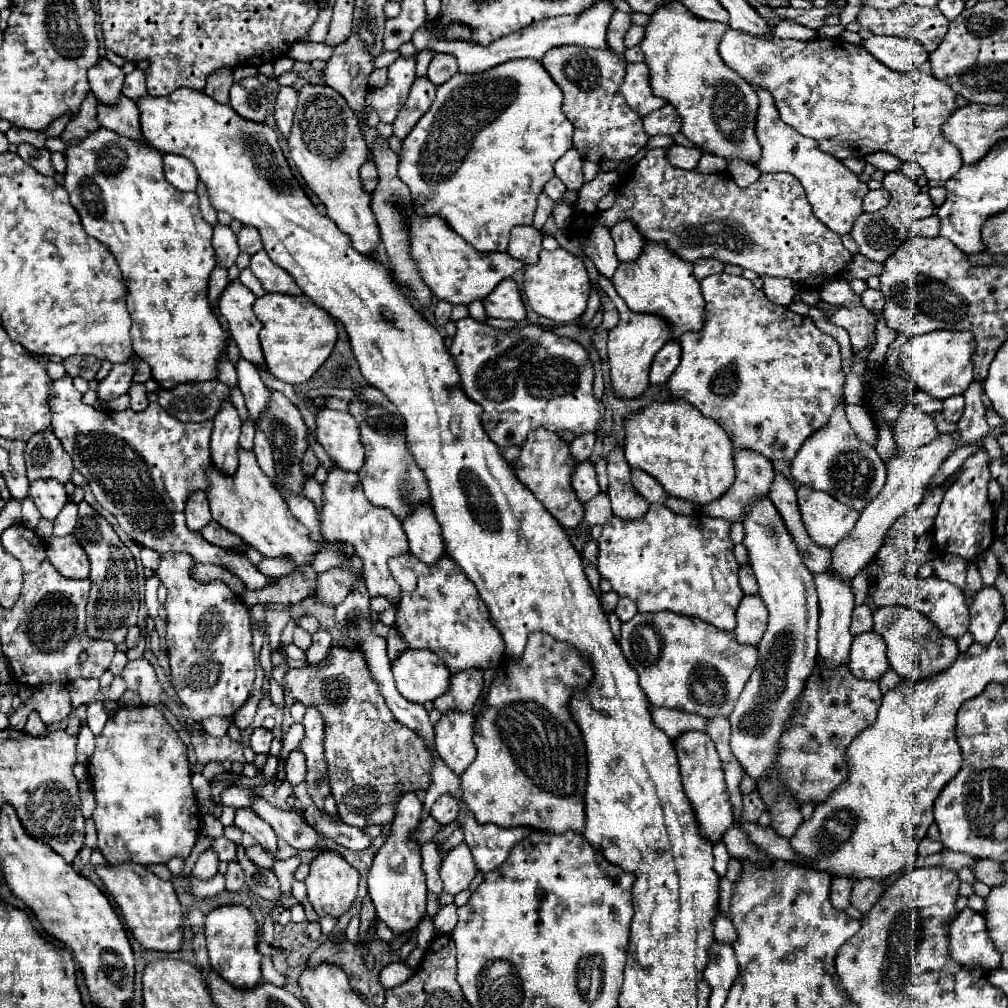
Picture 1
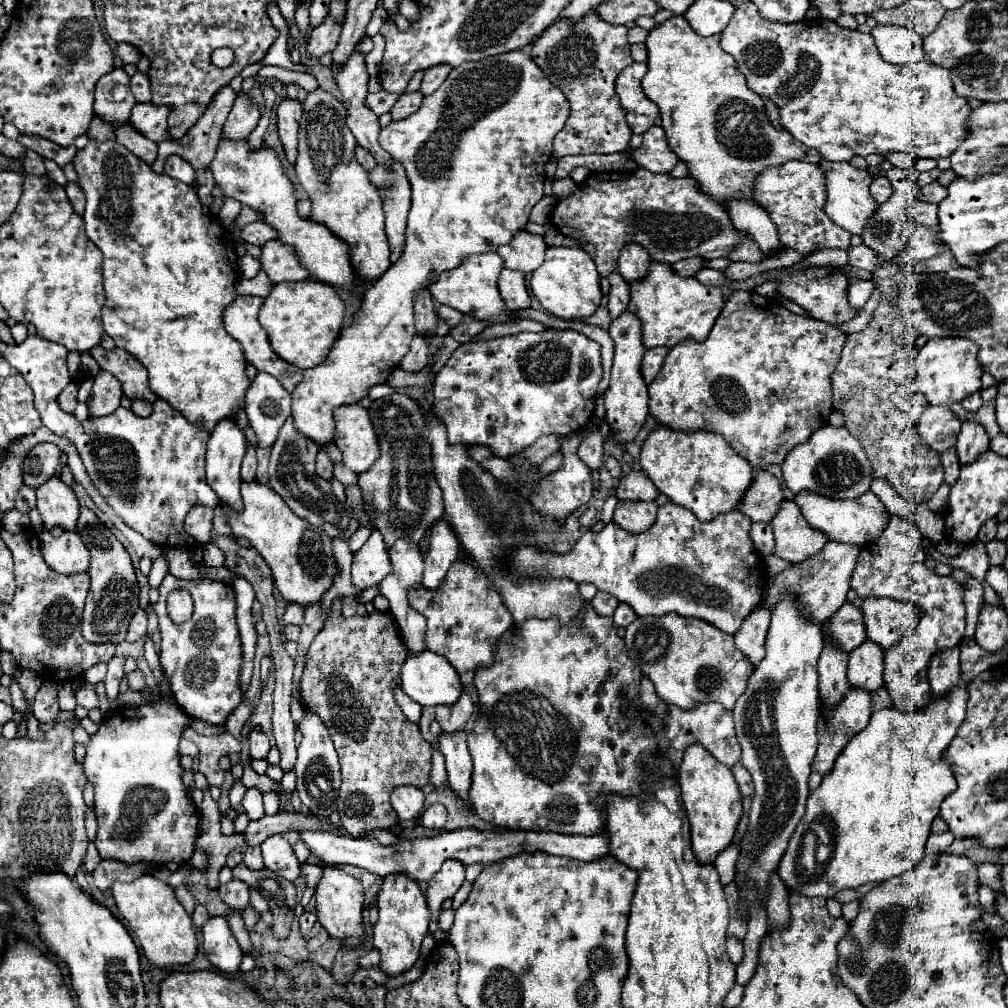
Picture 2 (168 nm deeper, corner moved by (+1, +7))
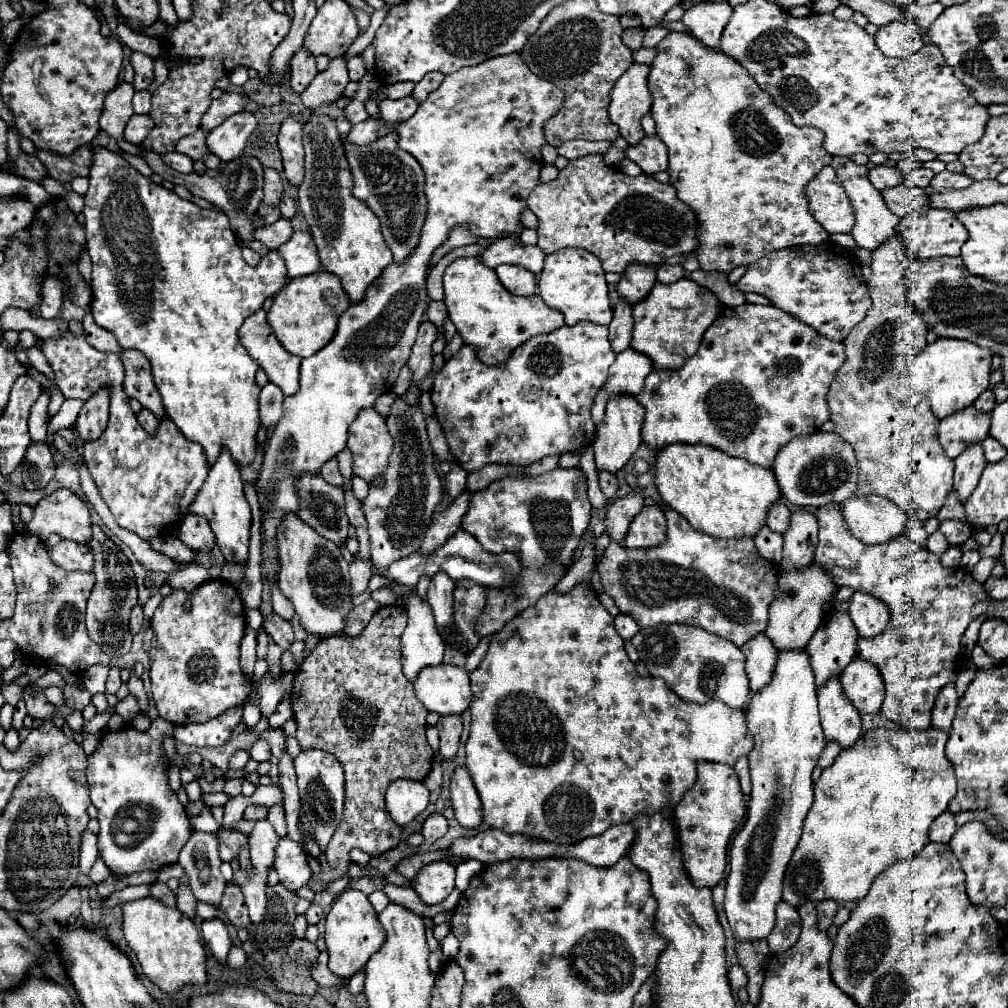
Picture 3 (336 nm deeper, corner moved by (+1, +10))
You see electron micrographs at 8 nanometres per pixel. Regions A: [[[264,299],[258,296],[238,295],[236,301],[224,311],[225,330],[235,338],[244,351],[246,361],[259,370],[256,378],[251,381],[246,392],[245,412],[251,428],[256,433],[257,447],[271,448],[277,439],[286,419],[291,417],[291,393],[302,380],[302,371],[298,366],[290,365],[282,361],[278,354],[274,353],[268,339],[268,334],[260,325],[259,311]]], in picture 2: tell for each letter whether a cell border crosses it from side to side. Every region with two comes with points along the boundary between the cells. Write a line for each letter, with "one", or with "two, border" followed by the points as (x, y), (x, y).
A: two, border (259, 372), (265, 371), (273, 375), (284, 388), (291, 392)

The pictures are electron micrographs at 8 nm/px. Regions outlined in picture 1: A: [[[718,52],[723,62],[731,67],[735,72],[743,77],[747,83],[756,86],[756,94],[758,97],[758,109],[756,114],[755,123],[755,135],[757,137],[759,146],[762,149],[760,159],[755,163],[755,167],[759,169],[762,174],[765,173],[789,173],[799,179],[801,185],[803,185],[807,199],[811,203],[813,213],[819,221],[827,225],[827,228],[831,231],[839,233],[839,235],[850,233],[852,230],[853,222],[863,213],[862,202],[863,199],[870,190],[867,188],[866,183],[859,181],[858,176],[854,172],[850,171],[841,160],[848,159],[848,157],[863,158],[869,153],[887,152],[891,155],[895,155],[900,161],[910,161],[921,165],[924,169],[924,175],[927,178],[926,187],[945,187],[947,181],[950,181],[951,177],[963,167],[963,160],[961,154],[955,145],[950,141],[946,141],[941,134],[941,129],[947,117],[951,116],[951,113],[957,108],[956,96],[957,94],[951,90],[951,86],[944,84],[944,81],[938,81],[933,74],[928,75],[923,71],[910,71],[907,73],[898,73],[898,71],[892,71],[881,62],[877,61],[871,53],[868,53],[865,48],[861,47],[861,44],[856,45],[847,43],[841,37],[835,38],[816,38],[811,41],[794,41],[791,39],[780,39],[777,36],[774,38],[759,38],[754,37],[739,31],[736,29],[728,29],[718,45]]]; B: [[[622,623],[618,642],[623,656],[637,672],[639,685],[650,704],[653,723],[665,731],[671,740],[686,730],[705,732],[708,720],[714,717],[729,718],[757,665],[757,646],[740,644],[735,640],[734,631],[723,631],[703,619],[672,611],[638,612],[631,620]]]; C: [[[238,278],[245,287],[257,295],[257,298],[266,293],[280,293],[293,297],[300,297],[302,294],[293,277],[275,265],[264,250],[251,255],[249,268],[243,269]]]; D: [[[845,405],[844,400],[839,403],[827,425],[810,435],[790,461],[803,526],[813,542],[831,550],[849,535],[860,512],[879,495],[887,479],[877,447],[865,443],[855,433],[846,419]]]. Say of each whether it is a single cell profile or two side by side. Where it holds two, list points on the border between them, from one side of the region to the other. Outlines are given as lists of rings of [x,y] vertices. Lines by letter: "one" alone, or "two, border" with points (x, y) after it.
A: two, border (756, 87), (764, 88), (773, 97), (778, 115), (785, 122), (840, 160)
B: two, border (650, 706), (668, 707), (696, 713), (708, 719)
C: two, border (247, 268), (254, 274), (266, 292)
D: two, border (797, 485), (809, 485), (817, 490), (822, 490), (859, 512)

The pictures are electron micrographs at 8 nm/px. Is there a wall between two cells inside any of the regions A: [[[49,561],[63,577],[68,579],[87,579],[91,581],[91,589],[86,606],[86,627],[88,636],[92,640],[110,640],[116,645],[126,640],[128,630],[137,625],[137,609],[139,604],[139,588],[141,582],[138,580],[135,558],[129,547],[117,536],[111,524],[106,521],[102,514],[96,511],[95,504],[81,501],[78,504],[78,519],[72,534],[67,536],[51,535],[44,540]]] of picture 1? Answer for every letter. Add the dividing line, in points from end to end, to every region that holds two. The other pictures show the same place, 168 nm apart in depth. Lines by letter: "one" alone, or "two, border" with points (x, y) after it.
A: two, border (72, 534), (86, 555), (89, 564), (89, 577)

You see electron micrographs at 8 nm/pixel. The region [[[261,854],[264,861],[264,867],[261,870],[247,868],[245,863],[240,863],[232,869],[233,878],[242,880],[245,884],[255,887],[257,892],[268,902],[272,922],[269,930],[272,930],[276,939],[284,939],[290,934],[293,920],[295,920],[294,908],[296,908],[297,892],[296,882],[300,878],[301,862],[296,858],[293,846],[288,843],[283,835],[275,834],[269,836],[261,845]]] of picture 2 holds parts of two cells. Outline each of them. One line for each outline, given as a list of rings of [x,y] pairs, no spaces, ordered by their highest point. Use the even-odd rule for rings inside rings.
[[[283,835],[269,836],[261,845],[264,867],[286,881],[296,882],[300,878],[301,862],[296,858],[293,846]]]
[[[240,863],[232,869],[233,878],[242,880],[245,884],[255,887],[257,892],[268,902],[272,922],[269,930],[272,930],[276,939],[284,939],[290,934],[293,920],[295,920],[294,908],[296,908],[297,892],[293,882],[280,878],[266,867],[261,870],[247,868],[245,863]]]

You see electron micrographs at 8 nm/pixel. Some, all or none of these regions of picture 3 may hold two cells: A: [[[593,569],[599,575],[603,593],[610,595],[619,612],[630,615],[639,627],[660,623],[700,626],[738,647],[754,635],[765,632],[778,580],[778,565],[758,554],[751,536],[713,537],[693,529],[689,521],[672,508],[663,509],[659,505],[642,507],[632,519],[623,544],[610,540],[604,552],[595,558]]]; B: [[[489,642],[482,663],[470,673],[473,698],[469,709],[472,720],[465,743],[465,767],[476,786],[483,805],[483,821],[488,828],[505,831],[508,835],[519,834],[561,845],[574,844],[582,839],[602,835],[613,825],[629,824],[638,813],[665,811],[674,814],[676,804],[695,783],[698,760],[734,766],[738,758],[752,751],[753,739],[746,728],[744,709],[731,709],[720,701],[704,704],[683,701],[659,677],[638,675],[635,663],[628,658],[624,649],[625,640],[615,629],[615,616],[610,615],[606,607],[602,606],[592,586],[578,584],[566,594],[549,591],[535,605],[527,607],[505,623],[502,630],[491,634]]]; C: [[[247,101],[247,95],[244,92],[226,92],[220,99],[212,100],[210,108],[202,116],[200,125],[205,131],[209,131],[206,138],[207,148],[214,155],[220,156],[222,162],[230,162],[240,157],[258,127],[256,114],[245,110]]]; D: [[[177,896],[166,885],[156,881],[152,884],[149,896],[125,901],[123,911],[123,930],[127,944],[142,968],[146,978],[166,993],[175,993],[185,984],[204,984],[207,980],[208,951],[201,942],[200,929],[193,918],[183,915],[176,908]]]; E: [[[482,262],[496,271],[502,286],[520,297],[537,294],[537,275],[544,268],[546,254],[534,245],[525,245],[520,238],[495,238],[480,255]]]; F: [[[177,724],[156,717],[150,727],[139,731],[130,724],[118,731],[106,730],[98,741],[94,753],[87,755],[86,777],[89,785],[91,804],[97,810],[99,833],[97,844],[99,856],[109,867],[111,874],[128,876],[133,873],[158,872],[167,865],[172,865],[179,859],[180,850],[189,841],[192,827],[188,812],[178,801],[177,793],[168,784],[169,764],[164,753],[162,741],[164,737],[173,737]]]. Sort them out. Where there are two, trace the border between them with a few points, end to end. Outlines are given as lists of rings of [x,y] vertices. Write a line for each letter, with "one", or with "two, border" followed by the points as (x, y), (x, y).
A: two, border (665, 509), (666, 529), (660, 542), (643, 548), (622, 545)
B: one
C: two, border (244, 110), (231, 114), (209, 131)
D: two, border (149, 896), (158, 898), (167, 906), (175, 907)
E: two, border (494, 269), (500, 264), (515, 264), (530, 270), (536, 275)
F: one

